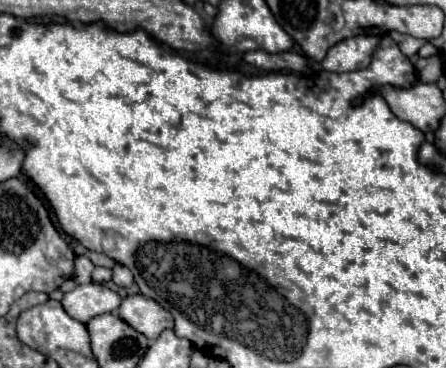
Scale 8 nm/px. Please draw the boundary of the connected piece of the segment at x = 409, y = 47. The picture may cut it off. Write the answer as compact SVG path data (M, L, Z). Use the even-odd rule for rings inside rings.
M389 33L393 37L393 41L399 45L399 49L407 55L407 57L413 57L417 55L417 51L423 47L423 41L421 39L415 39L411 35L401 35L401 33Z

